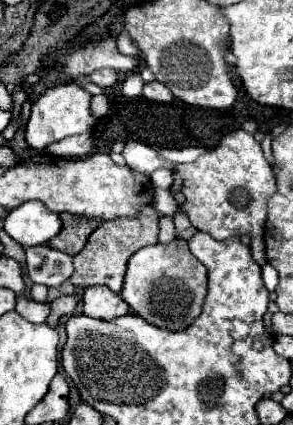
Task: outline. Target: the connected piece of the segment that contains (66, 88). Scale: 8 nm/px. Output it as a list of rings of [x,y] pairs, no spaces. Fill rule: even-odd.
[[[75,83],[57,85],[53,89],[45,91],[31,107],[31,119],[25,129],[25,141],[27,141],[29,149],[43,151],[47,145],[55,143],[55,141],[91,131],[91,127],[95,125],[95,119],[89,111],[89,101],[91,101],[91,95]]]

